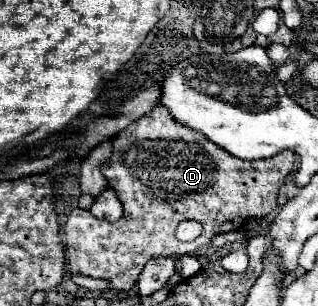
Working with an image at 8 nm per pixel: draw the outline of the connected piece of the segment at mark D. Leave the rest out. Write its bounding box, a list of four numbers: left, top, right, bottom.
[65,106,295,290]

